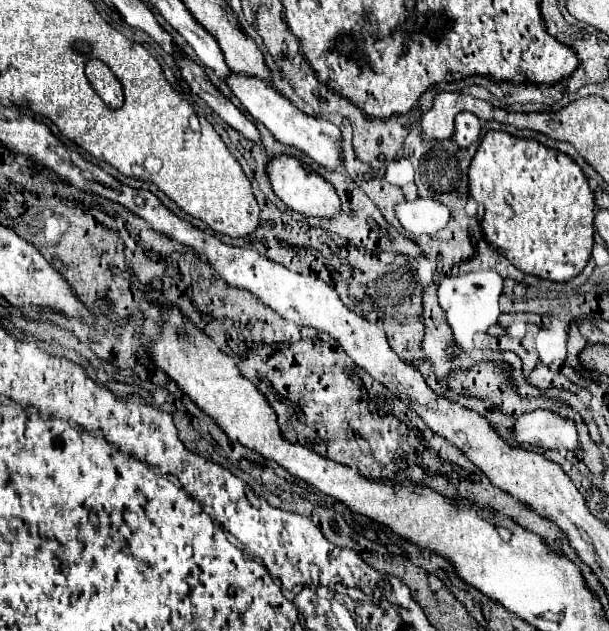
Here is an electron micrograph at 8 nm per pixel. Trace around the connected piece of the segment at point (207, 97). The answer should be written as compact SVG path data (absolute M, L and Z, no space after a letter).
M187 55L175 57L175 63L179 65L181 75L189 83L191 91L197 93L229 127L239 131L245 139L249 139L253 143L261 143L261 135L259 135L257 127L209 81L209 77L205 75L203 67L193 63Z

